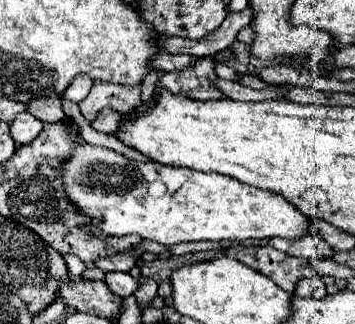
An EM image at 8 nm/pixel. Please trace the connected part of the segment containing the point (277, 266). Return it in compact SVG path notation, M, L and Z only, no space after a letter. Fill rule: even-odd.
M232 245L226 249L226 255L232 259L242 261L244 265L248 265L254 271L260 271L262 275L270 277L278 287L282 287L288 293L294 293L296 283L302 277L314 275L316 271L312 269L312 265L308 263L308 259L300 259L300 257L290 257L270 245L262 245L262 247L244 247L244 245Z

